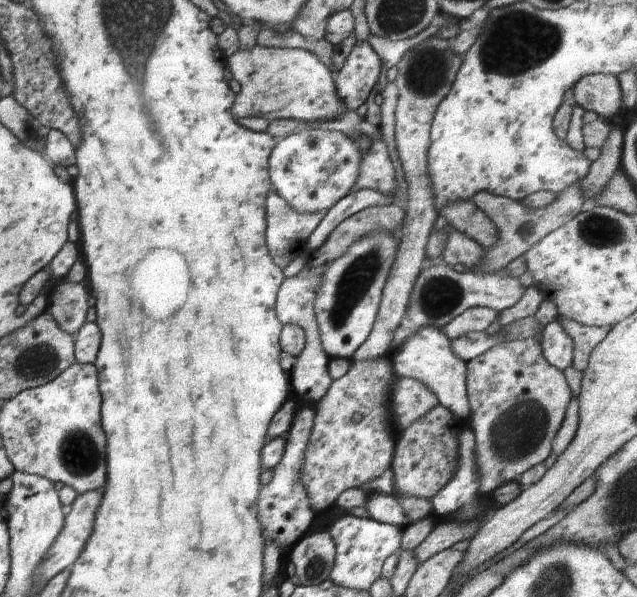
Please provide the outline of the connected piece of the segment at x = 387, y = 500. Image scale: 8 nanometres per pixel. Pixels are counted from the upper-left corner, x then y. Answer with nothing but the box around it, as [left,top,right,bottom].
[364,492,408,528]

